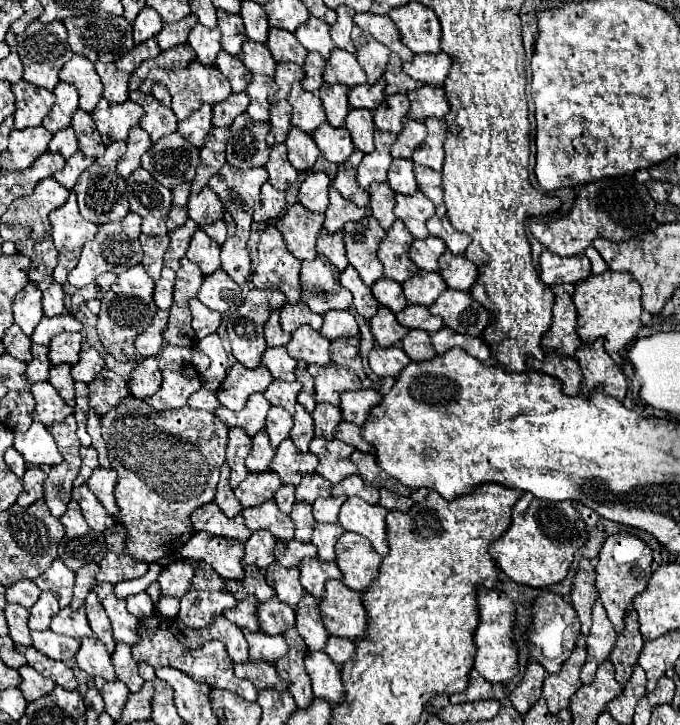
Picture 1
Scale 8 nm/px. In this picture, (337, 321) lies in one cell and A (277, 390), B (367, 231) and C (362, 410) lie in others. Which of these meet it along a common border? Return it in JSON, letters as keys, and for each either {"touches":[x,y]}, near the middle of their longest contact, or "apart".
{"A":"apart","B":"apart","C":"apart"}

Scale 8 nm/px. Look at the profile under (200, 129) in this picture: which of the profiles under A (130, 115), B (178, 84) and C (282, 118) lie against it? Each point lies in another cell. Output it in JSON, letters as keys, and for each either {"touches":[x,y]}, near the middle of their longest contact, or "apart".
{"A":"apart","B":{"touches":[195,110]},"C":"apart"}

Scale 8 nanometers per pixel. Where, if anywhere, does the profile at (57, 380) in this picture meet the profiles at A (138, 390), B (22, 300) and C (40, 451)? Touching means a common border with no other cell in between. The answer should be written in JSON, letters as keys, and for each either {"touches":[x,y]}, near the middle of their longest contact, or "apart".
{"A":"apart","B":"apart","C":"apart"}

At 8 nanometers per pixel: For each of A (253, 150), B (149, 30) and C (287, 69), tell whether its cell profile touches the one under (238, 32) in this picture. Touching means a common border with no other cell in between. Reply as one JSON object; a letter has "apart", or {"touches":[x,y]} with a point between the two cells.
{"A":"apart","B":"apart","C":"apart"}

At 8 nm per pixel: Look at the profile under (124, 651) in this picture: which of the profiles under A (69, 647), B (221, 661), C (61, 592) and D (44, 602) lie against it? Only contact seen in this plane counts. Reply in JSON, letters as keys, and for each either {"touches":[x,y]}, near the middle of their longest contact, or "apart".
{"A":"apart","B":{"touches":[132,655]},"C":"apart","D":"apart"}

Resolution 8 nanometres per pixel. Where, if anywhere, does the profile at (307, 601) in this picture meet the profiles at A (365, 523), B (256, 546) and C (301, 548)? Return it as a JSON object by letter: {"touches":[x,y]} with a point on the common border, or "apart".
{"A":"apart","B":"apart","C":"apart"}

